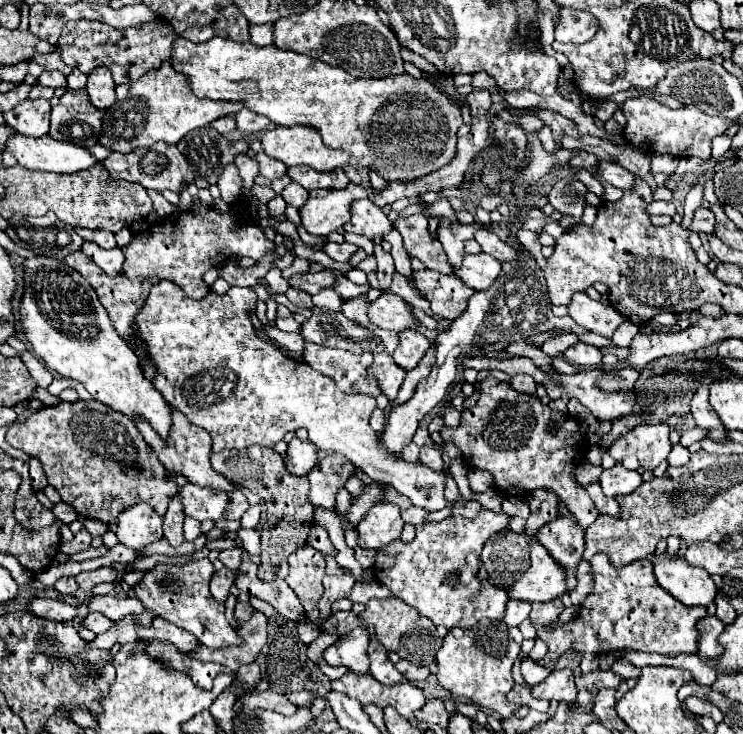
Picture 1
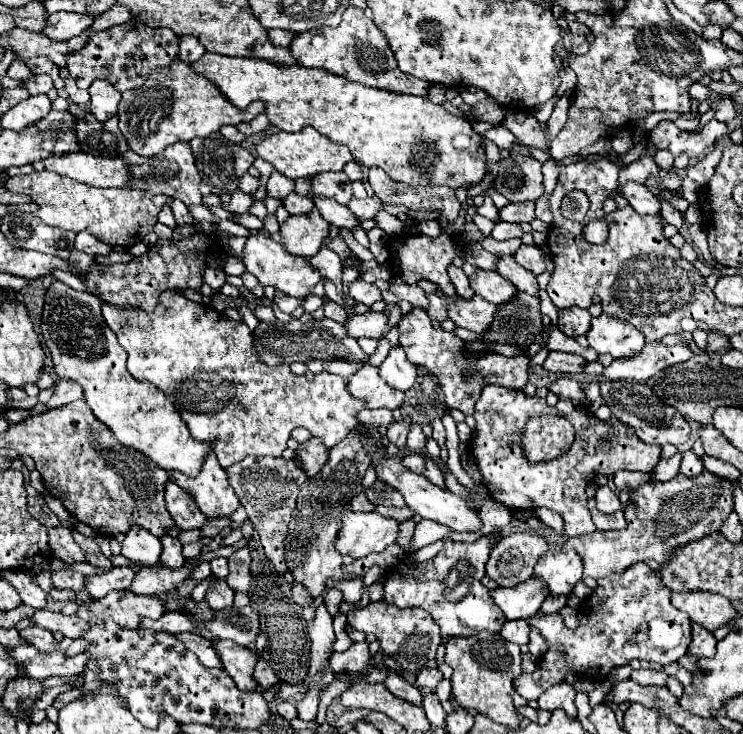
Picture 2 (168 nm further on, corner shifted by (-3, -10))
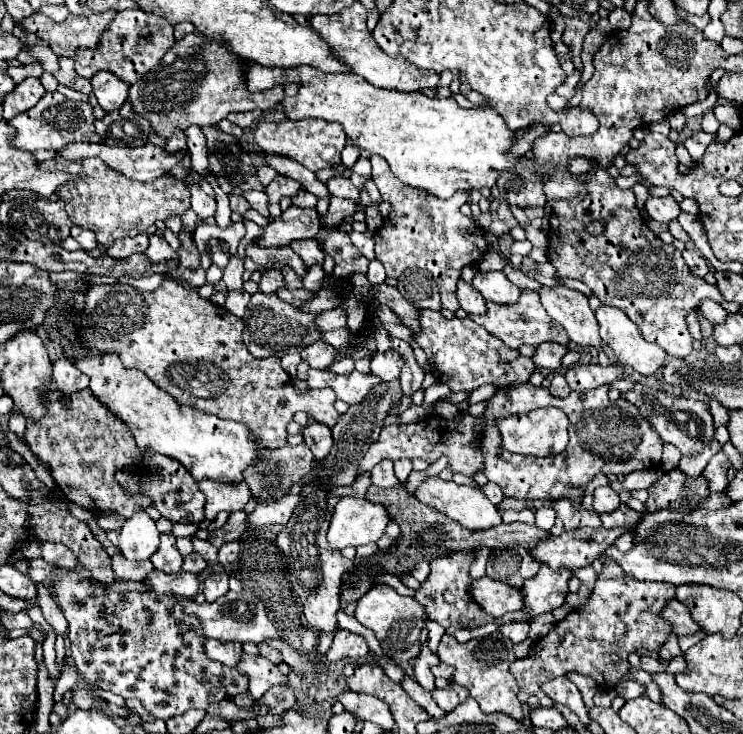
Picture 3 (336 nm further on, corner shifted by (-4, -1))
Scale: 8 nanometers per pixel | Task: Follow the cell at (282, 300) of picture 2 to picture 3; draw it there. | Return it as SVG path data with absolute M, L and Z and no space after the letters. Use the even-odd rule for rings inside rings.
M278 269L264 271L258 285L260 285L260 291L264 293L276 293L282 287L282 273Z

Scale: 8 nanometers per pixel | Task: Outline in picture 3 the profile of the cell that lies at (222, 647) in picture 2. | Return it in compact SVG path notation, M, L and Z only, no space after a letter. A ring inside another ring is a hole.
M244 653L242 661L238 663L238 669L242 669L242 673L248 675L248 679L250 679L248 689L254 699L260 699L272 685L288 683L288 675L282 675L278 671L278 667L264 657Z

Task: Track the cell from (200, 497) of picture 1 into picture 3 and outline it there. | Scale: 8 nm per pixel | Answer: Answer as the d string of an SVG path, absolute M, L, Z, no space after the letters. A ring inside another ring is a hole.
M152 449L142 451L142 461L116 471L118 485L128 495L146 495L152 499L152 507L172 523L200 523L204 521L204 493L198 489L198 483L192 479L186 467L182 467L172 457L160 455Z

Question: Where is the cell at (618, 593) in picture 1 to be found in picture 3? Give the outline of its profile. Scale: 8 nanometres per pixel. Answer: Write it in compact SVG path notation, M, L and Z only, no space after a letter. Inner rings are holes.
M604 561L604 569L596 579L588 603L558 621L554 629L532 647L526 659L510 665L510 673L520 685L518 699L530 705L530 709L553 706L553 701L540 691L540 685L568 673L586 675L600 687L616 687L630 673L628 655L632 651L642 647L658 651L672 633L658 615L658 609L662 609L668 599L674 599L674 589L674 585L630 581L630 577L626 577L614 561Z

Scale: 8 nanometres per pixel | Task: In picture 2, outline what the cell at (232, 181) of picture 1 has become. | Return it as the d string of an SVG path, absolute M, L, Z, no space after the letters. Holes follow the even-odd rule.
M243 174L237 188L239 188L241 192L245 192L245 194L253 194L253 192L259 188L259 180L253 178L253 176L249 176L249 174Z

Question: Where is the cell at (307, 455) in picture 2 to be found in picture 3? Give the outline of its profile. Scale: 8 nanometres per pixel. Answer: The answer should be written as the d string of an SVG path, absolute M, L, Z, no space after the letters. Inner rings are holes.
M312 423L304 429L304 443L310 447L316 459L322 459L328 455L332 447L332 431L324 423Z

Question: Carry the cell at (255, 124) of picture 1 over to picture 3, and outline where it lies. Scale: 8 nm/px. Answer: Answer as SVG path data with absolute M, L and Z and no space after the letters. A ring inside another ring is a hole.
M246 111L246 113L230 113L226 119L240 127L250 127L260 115L262 115L262 111Z

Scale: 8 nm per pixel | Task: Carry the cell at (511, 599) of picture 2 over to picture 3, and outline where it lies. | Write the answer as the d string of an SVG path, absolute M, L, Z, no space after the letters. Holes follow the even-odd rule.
M490 577L472 581L470 597L482 607L484 613L492 615L494 619L500 619L504 613L522 609L520 589L510 589L510 585L502 585L502 581L494 581Z

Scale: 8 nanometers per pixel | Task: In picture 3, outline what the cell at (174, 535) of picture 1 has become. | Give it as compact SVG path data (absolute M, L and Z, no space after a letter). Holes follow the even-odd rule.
M172 533L160 535L160 547L150 559L158 571L164 573L178 573L182 567L182 555L176 549L176 537Z

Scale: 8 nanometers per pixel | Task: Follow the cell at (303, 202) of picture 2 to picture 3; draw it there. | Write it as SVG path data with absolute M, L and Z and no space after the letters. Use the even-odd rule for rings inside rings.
M304 189L292 197L292 205L296 205L296 207L310 207L312 209L312 207L316 207L316 201L318 201L318 197L314 197L312 193L306 193Z

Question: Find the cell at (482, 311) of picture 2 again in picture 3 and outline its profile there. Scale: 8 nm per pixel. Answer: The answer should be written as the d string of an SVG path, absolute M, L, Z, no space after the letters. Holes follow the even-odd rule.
M522 291L518 305L488 305L488 315L486 317L474 317L470 315L472 321L478 321L482 327L486 327L488 333L494 333L498 339L504 341L504 345L510 345L512 349L518 349L520 345L540 345L544 341L558 343L558 345L568 345L570 339L562 325L558 325L542 307L540 295L536 291Z

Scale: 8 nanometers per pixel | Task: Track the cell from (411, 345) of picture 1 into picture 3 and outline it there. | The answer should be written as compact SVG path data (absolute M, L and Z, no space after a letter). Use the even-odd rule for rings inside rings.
M390 349L386 353L376 353L372 357L370 373L380 377L382 381L394 381L394 379L398 379L402 365L404 365L402 357L394 349Z

